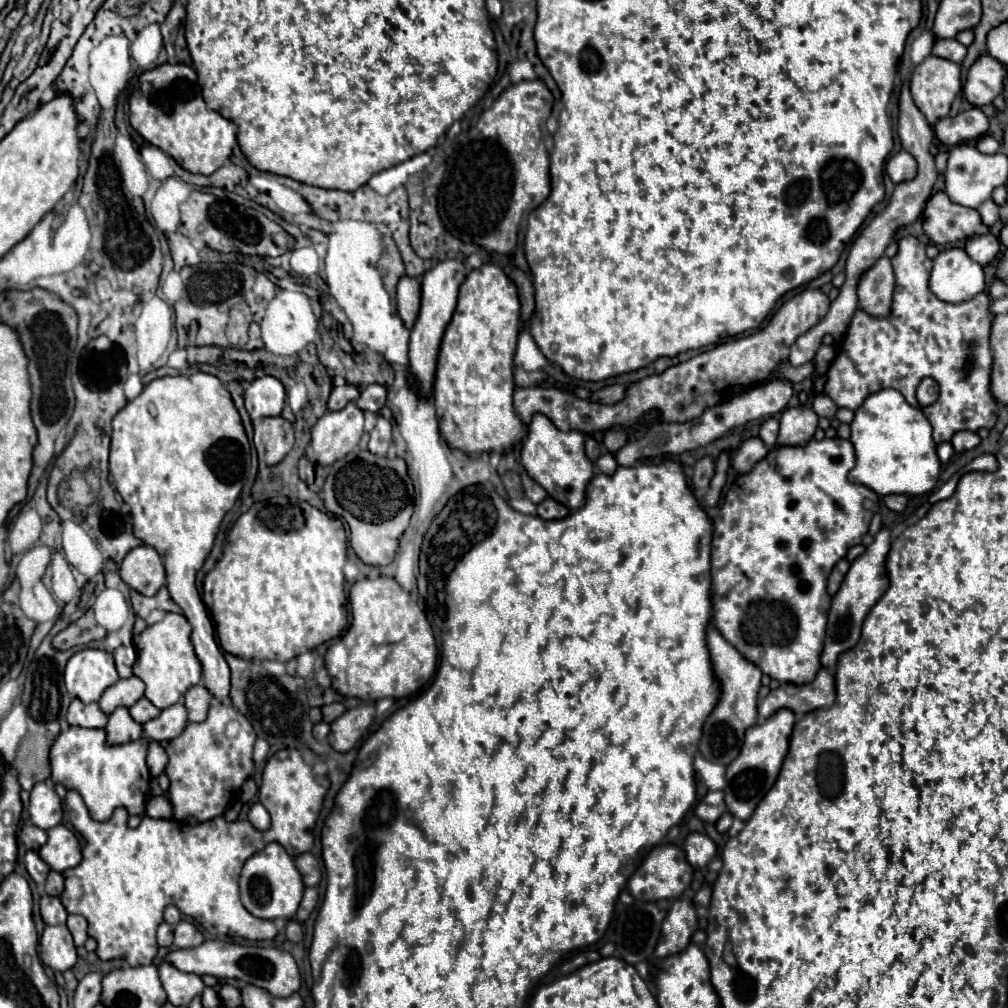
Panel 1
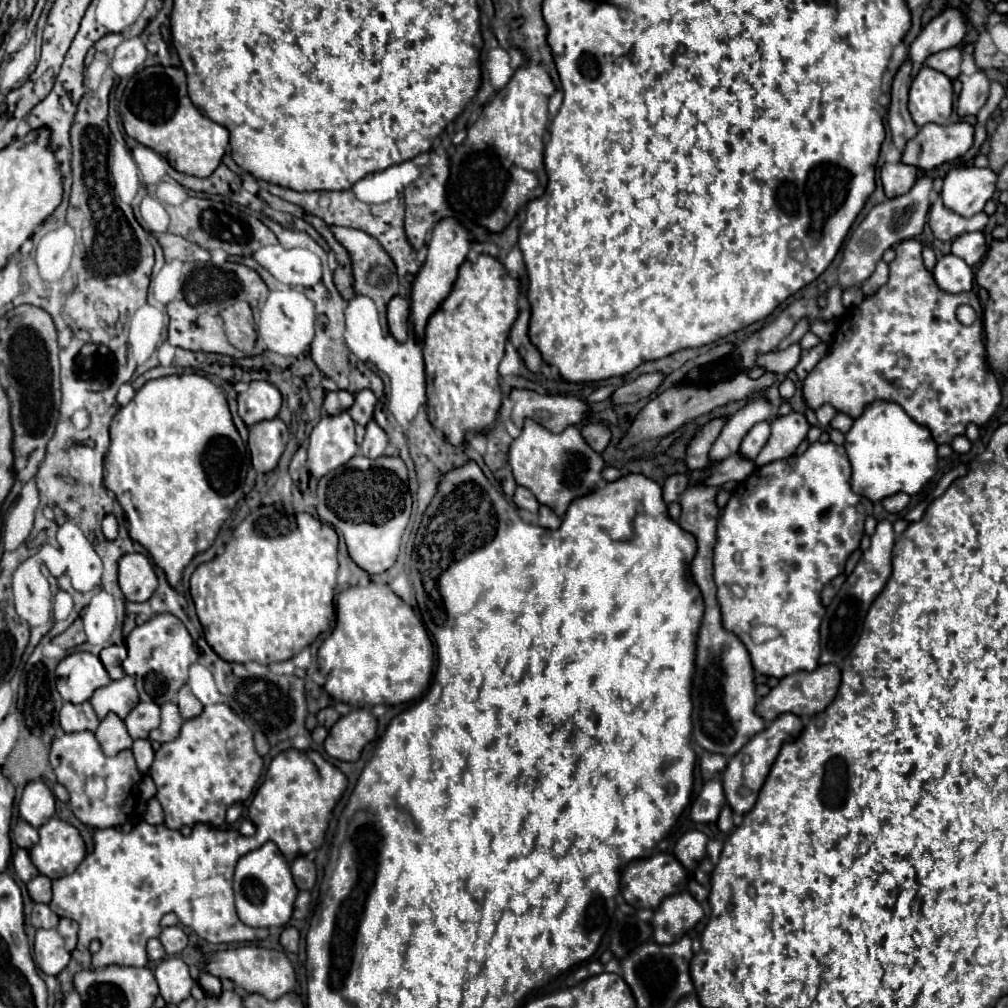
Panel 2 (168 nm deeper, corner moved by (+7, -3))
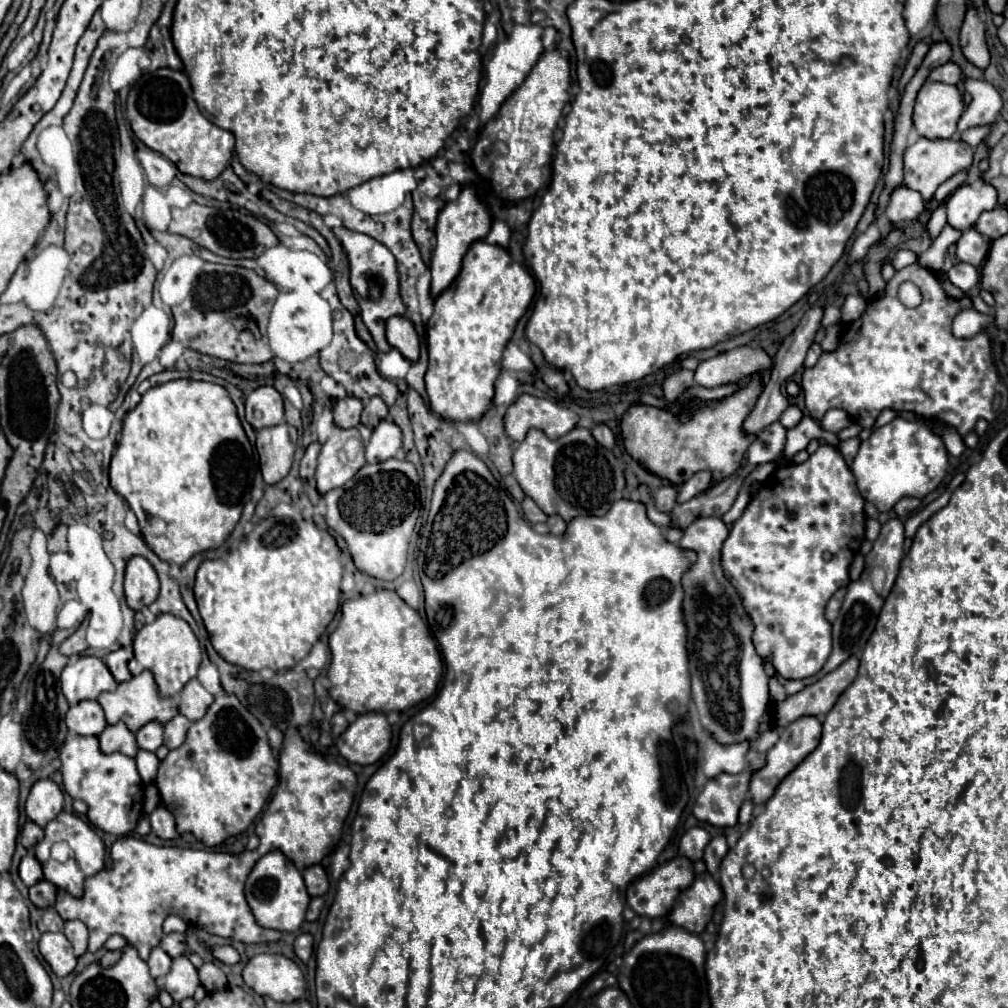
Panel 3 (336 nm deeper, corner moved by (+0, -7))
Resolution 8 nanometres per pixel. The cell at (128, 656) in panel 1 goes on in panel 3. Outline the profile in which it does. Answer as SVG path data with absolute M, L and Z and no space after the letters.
M119 647L117 651L105 657L105 665L109 667L109 671L113 671L113 677L117 679L117 683L131 679L131 673L127 669L127 663L131 657L133 657L133 647Z

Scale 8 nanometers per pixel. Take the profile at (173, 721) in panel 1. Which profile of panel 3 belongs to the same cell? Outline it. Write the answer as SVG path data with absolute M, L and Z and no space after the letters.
M183 715L173 717L173 719L165 725L165 747L167 747L167 749L177 749L177 747L181 747L181 743L183 743L185 737L187 737L189 725L191 725L191 721L185 719Z

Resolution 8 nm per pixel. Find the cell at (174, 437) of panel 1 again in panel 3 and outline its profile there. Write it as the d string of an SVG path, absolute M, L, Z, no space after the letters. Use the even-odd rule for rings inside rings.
M177 379L151 387L141 403L127 413L123 421L121 441L111 459L111 487L125 497L129 507L139 519L141 535L145 543L169 563L185 565L193 555L223 545L233 527L237 525L243 499L249 489L249 465L253 461L253 449L237 417L237 409L227 393L217 383ZM149 517L159 517L167 523L163 535L151 535L143 531Z

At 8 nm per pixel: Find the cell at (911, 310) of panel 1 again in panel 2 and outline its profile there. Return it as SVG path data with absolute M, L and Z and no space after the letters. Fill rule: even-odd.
M908 239L908 241L902 241L902 243L896 245L896 259L890 263L890 279L888 279L888 283L886 283L884 287L880 287L872 297L864 299L864 301L862 301L860 305L856 305L856 307L850 307L850 309L842 315L842 319L840 319L840 323L838 323L838 327L836 327L836 333L834 333L832 349L830 349L828 355L810 371L810 375L804 379L802 391L804 391L806 403L808 403L812 409L818 409L818 407L830 403L836 411L846 413L846 415L850 415L850 417L862 415L864 407L866 407L868 403L876 401L876 399L894 401L894 403L898 403L914 421L918 421L920 425L926 425L926 427L930 429L930 433L934 435L934 441L936 441L938 445L942 445L942 443L950 443L956 435L964 435L968 423L976 423L978 427L982 427L982 425L996 413L996 409L998 409L998 405L1000 405L1000 385L998 385L996 375L994 375L994 373L990 371L990 367L986 365L986 351L984 351L984 341L982 341L982 307L980 307L978 297L976 297L976 295L972 297L970 293L948 295L948 293L940 291L940 289L936 287L934 279L932 279L932 273L930 273L930 271L924 267L924 263L922 263L920 251L922 251L922 245L920 245L916 239ZM964 303L966 303L966 305L972 305L974 311L976 311L976 315L978 315L978 319L976 319L974 325L970 325L970 327L964 327L964 325L960 325L960 323L956 321L956 307L958 307L958 305L964 305Z

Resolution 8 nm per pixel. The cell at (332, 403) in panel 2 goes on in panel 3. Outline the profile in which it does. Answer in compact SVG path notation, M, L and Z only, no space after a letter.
M345 397L335 405L335 425L341 429L351 429L359 425L361 417L361 401L357 397Z

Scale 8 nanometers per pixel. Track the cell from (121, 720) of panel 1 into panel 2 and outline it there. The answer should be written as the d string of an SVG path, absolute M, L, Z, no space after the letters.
M108 713L100 721L100 727L96 731L96 739L106 755L118 755L124 749L130 749L134 743L130 739L130 733L126 731L124 721L114 713Z

